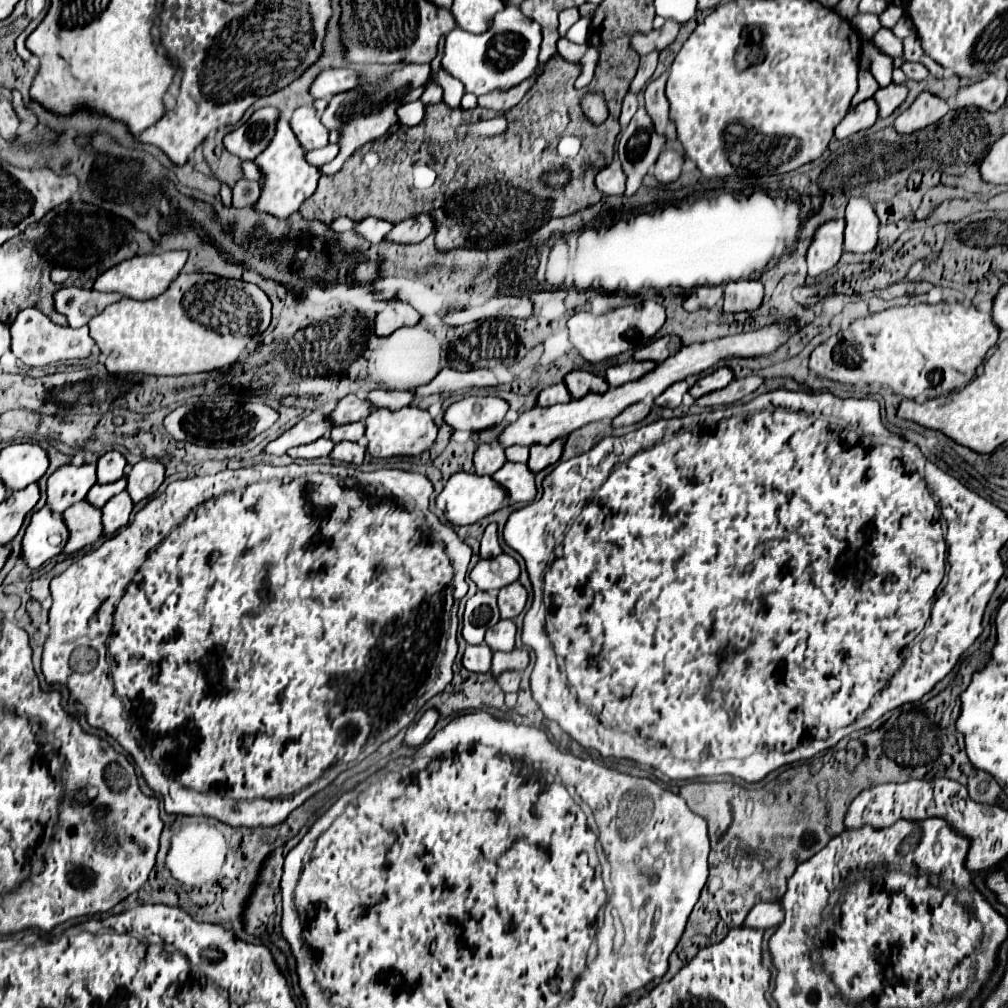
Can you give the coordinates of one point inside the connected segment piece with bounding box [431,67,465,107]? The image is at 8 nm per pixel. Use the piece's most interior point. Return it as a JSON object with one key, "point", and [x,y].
{"point":[452,90]}

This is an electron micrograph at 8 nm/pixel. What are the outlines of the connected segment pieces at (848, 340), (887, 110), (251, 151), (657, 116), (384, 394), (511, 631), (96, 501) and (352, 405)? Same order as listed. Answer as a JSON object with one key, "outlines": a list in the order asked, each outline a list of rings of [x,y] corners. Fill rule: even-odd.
{"outlines":[[[[937,303],[937,305],[905,305],[891,307],[881,313],[857,319],[847,329],[831,335],[825,343],[813,349],[809,359],[809,371],[819,377],[839,383],[881,383],[889,385],[895,395],[905,399],[917,399],[919,395],[941,395],[969,383],[975,369],[981,365],[985,353],[997,343],[999,329],[993,325],[989,313],[981,313],[975,307],[965,309],[961,303]]],[[[891,83],[889,87],[877,89],[873,99],[879,105],[879,117],[889,117],[907,97],[907,87],[905,85],[895,85]]],[[[275,107],[257,109],[249,117],[249,121],[245,121],[241,127],[237,127],[229,135],[225,135],[223,143],[225,143],[227,151],[237,155],[243,161],[245,159],[253,161],[261,151],[265,151],[265,147],[273,139],[277,117],[279,117],[279,111]]],[[[663,73],[655,81],[645,87],[645,109],[651,115],[659,133],[667,135],[667,139],[675,139],[675,123],[669,117],[669,101],[665,97],[665,81],[669,73]]],[[[369,391],[367,397],[371,405],[375,407],[385,407],[385,409],[399,409],[405,405],[413,403],[413,393],[409,391]]],[[[505,619],[489,627],[485,633],[485,643],[493,651],[511,651],[515,647],[515,623],[511,619]]],[[[125,477],[123,479],[119,479],[119,481],[115,481],[115,483],[109,483],[109,485],[93,485],[91,487],[91,491],[87,493],[87,497],[85,497],[85,501],[87,503],[91,503],[93,507],[103,507],[113,495],[117,495],[117,493],[121,493],[125,489]]],[[[347,395],[337,403],[337,407],[327,417],[329,417],[331,425],[345,425],[345,423],[365,419],[369,415],[369,409],[371,409],[371,405],[365,399],[361,399],[357,395]]]]}

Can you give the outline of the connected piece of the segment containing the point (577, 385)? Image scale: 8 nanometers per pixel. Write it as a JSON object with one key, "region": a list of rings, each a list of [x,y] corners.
{"region":[[[575,369],[575,371],[567,373],[565,375],[565,385],[567,385],[573,399],[581,399],[583,395],[587,395],[591,391],[593,393],[605,393],[607,387],[609,387],[603,377],[581,371],[581,369]]]}

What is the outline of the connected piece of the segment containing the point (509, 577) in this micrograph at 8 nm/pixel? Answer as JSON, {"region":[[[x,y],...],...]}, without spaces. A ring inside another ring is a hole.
{"region":[[[505,553],[495,559],[479,559],[469,577],[483,591],[497,591],[519,579],[519,563]]]}

